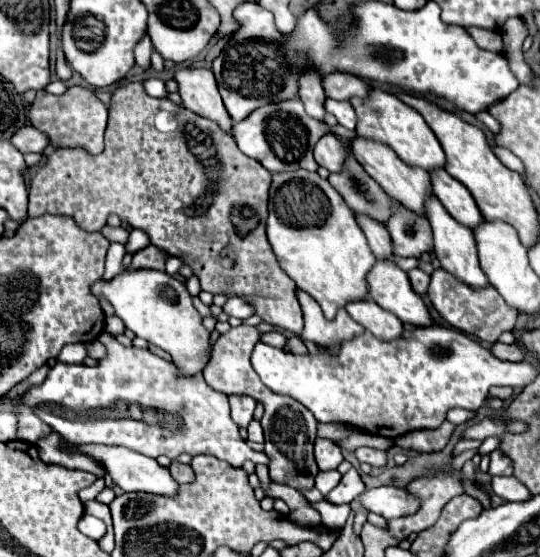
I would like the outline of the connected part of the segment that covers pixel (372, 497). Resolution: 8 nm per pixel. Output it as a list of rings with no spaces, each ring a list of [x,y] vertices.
[[[395,485],[375,487],[371,491],[365,491],[361,495],[361,501],[367,511],[373,511],[385,519],[413,515],[421,507],[421,501],[417,497],[407,493],[405,487],[395,487]]]

